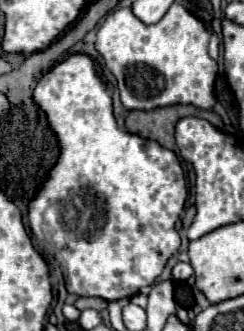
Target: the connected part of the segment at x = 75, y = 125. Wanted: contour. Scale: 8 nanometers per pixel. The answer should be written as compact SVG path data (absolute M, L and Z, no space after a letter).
M72 53L44 73L32 91L32 99L46 113L48 127L60 143L60 159L48 171L40 191L28 205L28 221L34 237L60 263L68 293L102 297L106 301L134 297L164 273L166 261L180 247L176 221L185 209L188 187L178 157L160 143L118 127L112 113L112 97L98 77L92 57L84 53Z

